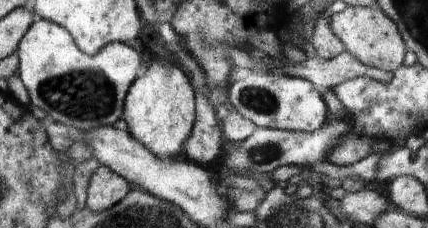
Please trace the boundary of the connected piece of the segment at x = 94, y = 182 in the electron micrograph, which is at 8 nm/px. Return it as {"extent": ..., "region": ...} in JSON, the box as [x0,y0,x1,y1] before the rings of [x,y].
{"extent":[86,165,131,212],"region":[[[99,165],[88,185],[86,206],[95,212],[106,210],[120,202],[130,188],[131,184],[123,176],[117,175],[107,166]]]}

